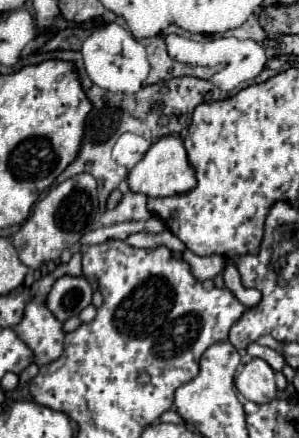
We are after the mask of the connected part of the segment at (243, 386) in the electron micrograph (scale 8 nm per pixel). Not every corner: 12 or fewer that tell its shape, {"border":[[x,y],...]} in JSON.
{"border":[[253,359],[235,375],[235,387],[259,405],[277,397],[275,371]]}

